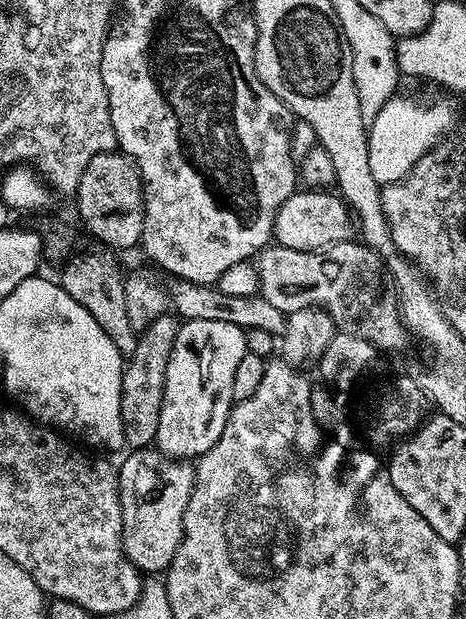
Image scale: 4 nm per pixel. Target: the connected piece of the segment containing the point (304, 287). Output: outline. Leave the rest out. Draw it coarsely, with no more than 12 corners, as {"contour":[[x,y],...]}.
{"contour":[[355,239],[313,251],[272,243],[258,292],[285,315],[337,305]]}

